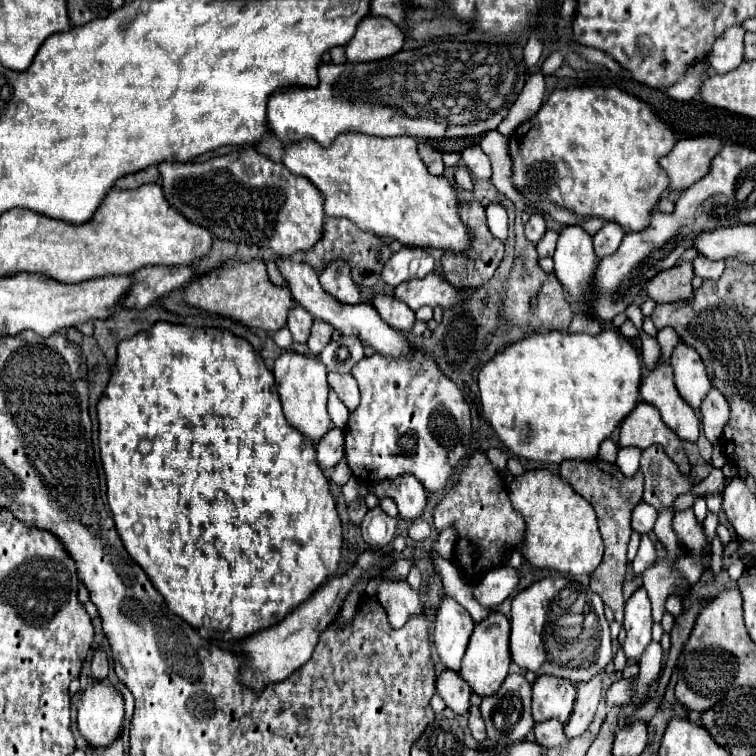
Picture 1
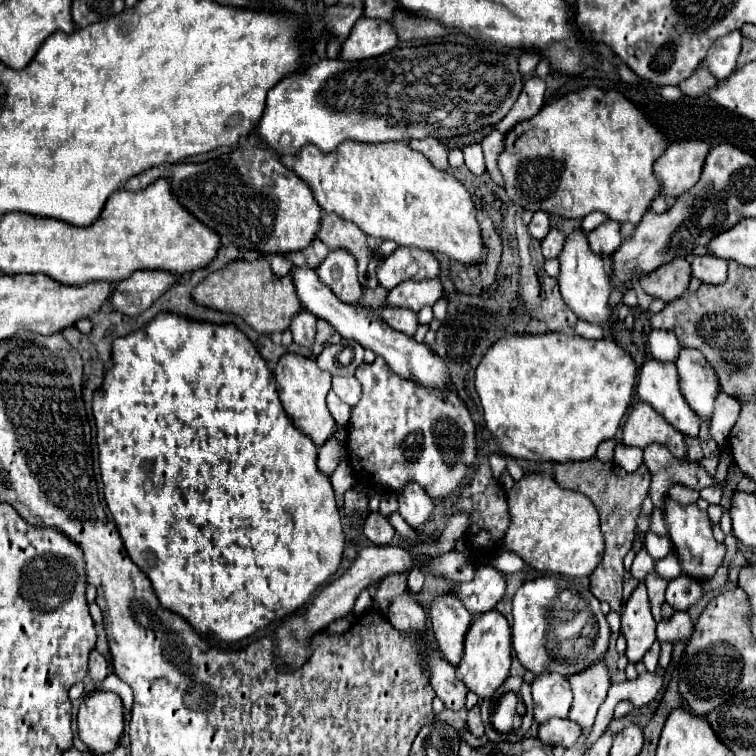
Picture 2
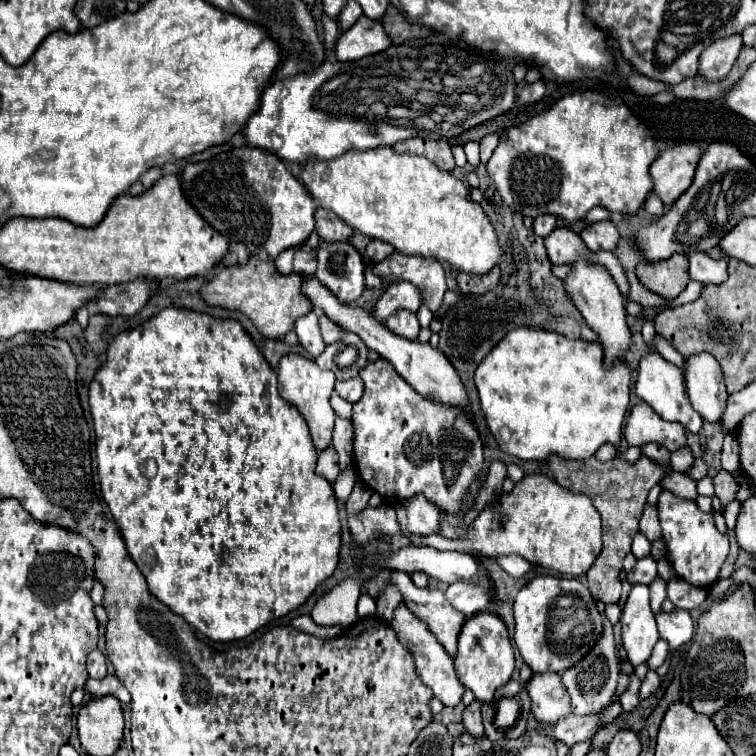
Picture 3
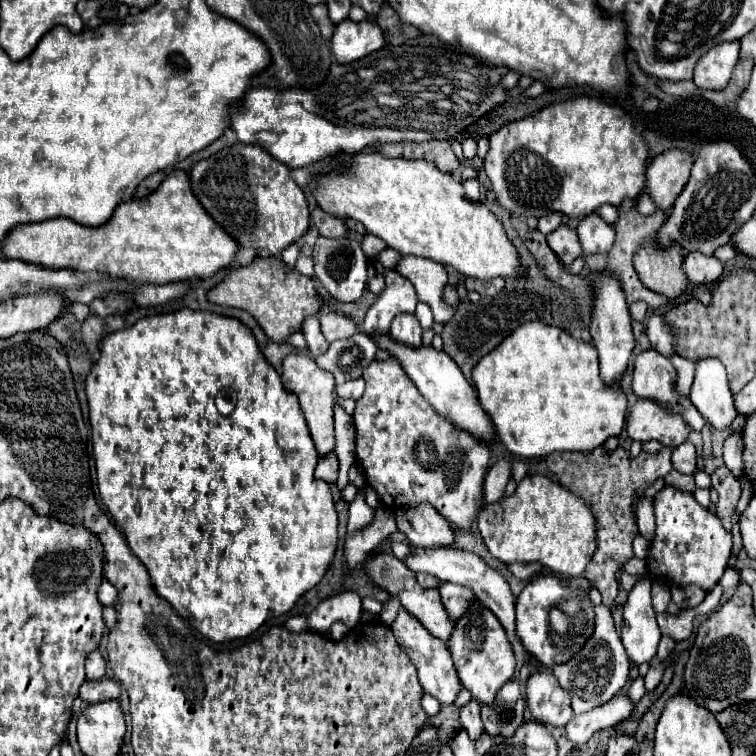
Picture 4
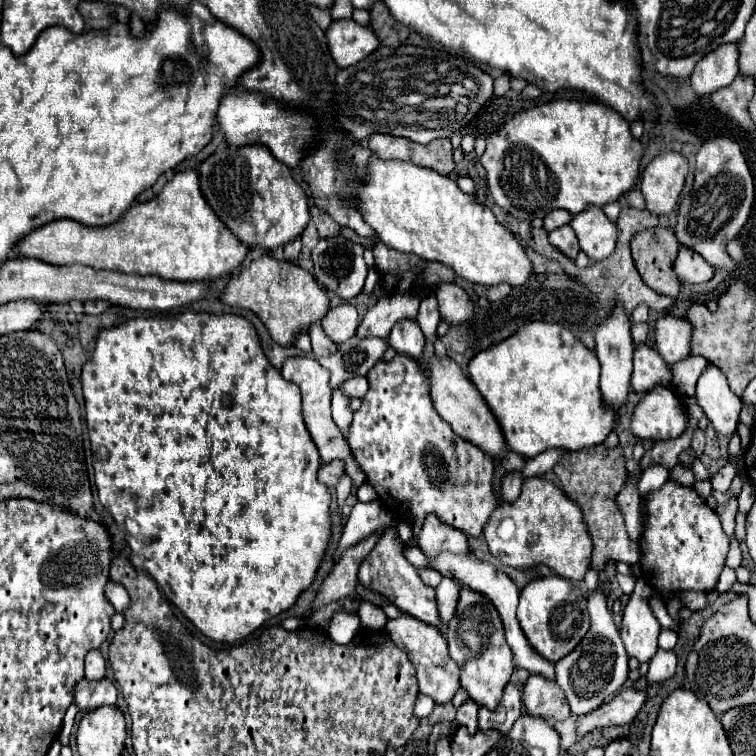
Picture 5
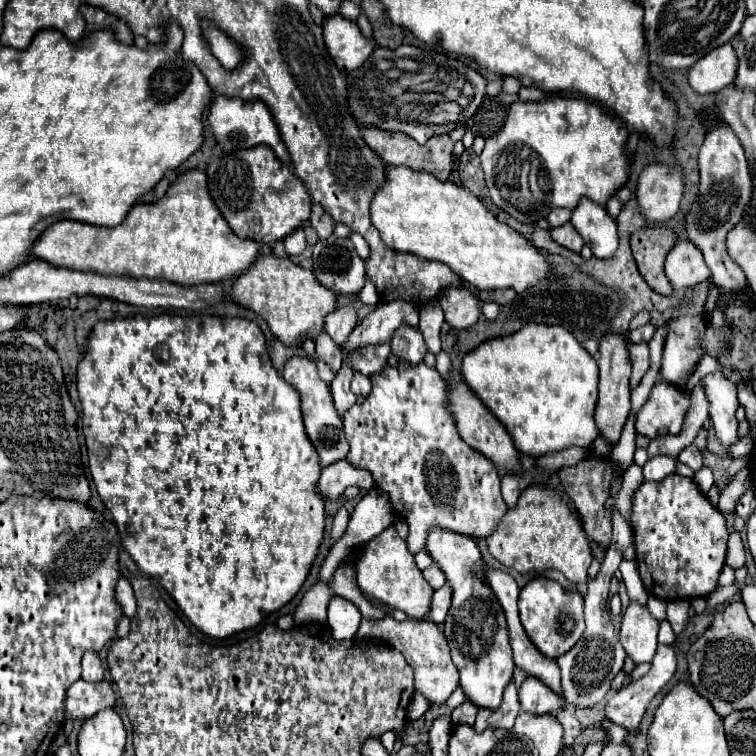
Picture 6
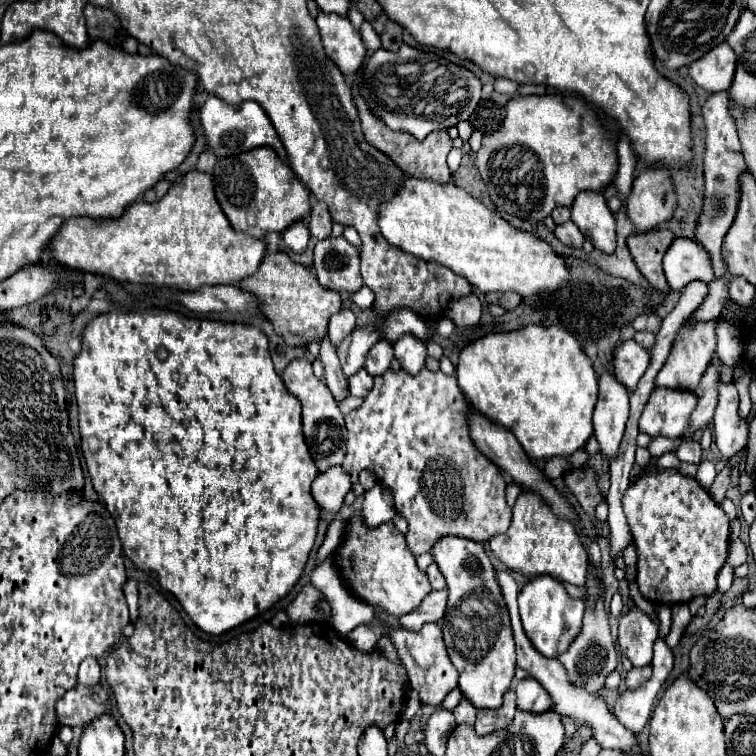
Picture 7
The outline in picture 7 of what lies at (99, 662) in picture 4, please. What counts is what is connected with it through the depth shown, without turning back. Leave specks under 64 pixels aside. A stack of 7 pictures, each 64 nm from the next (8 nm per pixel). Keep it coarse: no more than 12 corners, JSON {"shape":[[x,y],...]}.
{"shape":[[96,658],[80,664],[78,684],[96,686],[100,664]]}

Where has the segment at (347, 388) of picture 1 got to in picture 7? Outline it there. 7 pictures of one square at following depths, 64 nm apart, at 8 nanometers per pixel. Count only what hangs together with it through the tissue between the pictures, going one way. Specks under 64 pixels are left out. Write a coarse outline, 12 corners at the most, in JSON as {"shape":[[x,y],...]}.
{"shape":[[362,368],[350,378],[350,394],[364,398],[372,376]]}

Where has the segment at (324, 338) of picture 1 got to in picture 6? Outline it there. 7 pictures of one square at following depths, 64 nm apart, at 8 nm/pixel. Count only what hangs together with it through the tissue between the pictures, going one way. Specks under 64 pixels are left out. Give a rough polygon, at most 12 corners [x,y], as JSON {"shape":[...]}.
{"shape":[[340,306],[324,320],[324,330],[344,344],[358,318],[352,306]]}

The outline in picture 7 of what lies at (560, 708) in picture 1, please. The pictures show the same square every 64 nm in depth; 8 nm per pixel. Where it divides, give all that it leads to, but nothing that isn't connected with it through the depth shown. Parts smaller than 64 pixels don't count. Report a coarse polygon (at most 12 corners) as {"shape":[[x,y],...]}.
{"shape":[[532,676],[516,682],[518,708],[542,714],[554,706]]}

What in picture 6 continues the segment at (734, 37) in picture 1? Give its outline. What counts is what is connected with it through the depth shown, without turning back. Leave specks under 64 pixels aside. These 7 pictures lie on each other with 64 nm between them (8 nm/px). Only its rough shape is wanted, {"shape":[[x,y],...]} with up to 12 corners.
{"shape":[[732,44],[708,52],[690,68],[698,94],[716,94],[734,82]]}

